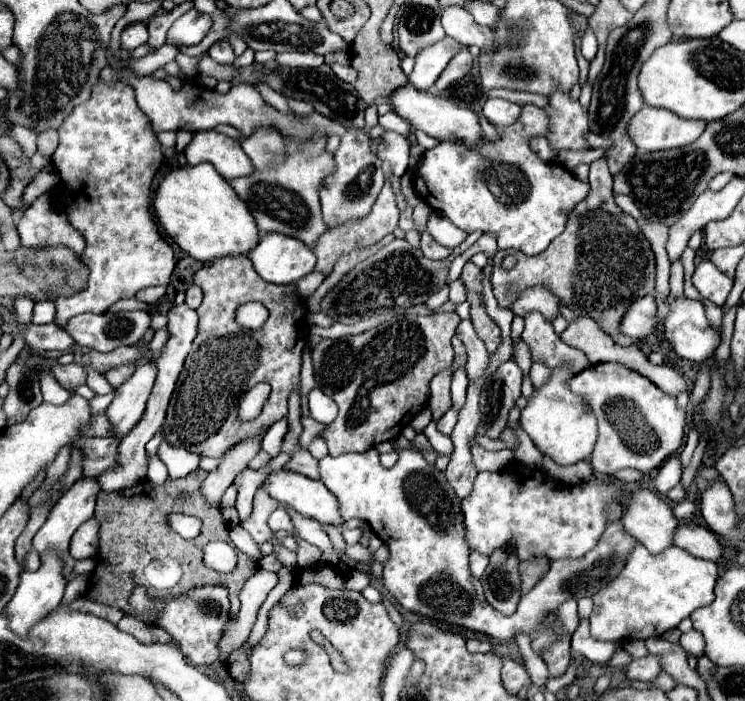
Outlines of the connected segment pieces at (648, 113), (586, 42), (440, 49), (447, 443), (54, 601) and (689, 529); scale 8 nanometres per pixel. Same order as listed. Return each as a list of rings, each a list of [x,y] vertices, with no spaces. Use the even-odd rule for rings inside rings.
[[[646,106],[630,120],[628,132],[640,152],[656,152],[688,146],[700,138],[704,128],[704,120],[686,120],[666,108]]]
[[[590,28],[586,30],[584,38],[582,38],[582,56],[592,62],[594,56],[596,56],[596,48],[598,48],[598,42],[596,42],[596,36],[590,32]]]
[[[448,36],[444,40],[440,40],[440,44],[424,48],[416,56],[416,66],[414,66],[412,74],[408,76],[408,82],[418,92],[428,92],[428,88],[438,80],[440,72],[448,66],[448,62],[454,58],[454,54],[460,48],[462,48],[462,44]]]
[[[430,422],[424,430],[422,430],[422,434],[430,440],[430,444],[434,446],[434,450],[436,452],[454,452],[454,444],[452,444],[452,440],[448,438],[448,436],[442,436],[438,430],[436,430],[436,422]]]
[[[46,552],[46,556],[42,556],[42,568],[36,572],[24,572],[20,576],[18,590],[16,590],[14,598],[8,602],[8,606],[4,608],[4,612],[10,616],[8,618],[10,630],[14,634],[18,634],[20,638],[26,638],[30,628],[34,624],[38,624],[40,620],[44,620],[60,604],[60,600],[64,596],[64,588],[66,588],[66,580],[62,576],[62,560],[58,560],[58,556],[54,556],[54,552]]]
[[[694,522],[680,524],[674,544],[688,550],[696,558],[704,558],[704,560],[712,560],[712,562],[718,562],[724,554],[722,540],[710,528],[698,526]]]

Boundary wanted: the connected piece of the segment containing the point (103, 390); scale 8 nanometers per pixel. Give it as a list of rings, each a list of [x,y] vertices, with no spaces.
[[[86,368],[88,372],[88,386],[96,392],[96,394],[108,394],[112,390],[112,386],[108,384],[108,380],[104,378],[104,372],[100,370],[94,370],[94,368]]]

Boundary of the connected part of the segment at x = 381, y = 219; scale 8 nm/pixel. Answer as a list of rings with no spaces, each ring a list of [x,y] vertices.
[[[388,178],[386,184],[384,184],[384,188],[382,188],[382,192],[380,192],[380,196],[378,196],[378,200],[376,200],[376,204],[372,206],[372,210],[370,210],[368,216],[364,216],[364,218],[360,218],[360,220],[350,220],[350,222],[346,222],[346,224],[342,224],[342,226],[336,226],[336,228],[328,230],[328,232],[318,240],[318,244],[316,244],[316,248],[314,248],[314,254],[316,254],[316,258],[318,258],[316,270],[322,270],[322,272],[330,274],[332,268],[334,268],[334,262],[336,262],[342,254],[348,254],[348,252],[354,250],[354,248],[364,248],[364,246],[376,244],[380,238],[384,238],[386,234],[390,234],[390,232],[396,230],[396,226],[398,226],[398,216],[400,216],[400,210],[398,210],[398,206],[396,206],[396,194],[394,194],[392,184],[390,184],[390,178]]]

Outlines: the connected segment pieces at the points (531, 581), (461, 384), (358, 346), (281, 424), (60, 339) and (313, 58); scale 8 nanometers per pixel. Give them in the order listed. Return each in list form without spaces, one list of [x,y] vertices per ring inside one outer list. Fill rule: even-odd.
[[[534,558],[520,562],[520,580],[522,580],[522,594],[528,592],[528,586],[534,586],[550,568],[550,562],[546,558]]]
[[[458,368],[458,370],[454,372],[454,378],[452,378],[452,402],[454,402],[454,408],[456,408],[456,410],[460,410],[460,408],[464,406],[466,388],[468,388],[466,370],[464,370],[464,368]]]
[[[434,312],[428,316],[408,314],[390,322],[384,322],[376,330],[366,330],[356,336],[346,336],[338,340],[322,338],[318,348],[312,348],[312,362],[316,372],[316,382],[322,392],[332,396],[340,412],[332,424],[328,424],[320,436],[328,444],[330,456],[340,456],[346,452],[366,452],[374,444],[394,440],[400,436],[402,428],[410,424],[410,420],[424,408],[430,394],[430,380],[444,368],[448,368],[454,360],[452,336],[456,334],[456,326],[460,324],[460,316],[456,312]]]
[[[286,418],[274,422],[274,424],[268,428],[266,436],[262,438],[262,450],[266,450],[266,452],[272,454],[272,456],[278,456],[278,452],[280,452],[280,444],[282,444],[282,438],[284,438],[286,430],[288,430]]]
[[[32,324],[26,330],[26,344],[32,350],[70,350],[74,346],[74,340],[68,336],[68,332],[56,324]]]
[[[282,52],[276,54],[274,60],[282,66],[292,66],[292,68],[318,68],[324,64],[324,56],[314,52]]]

